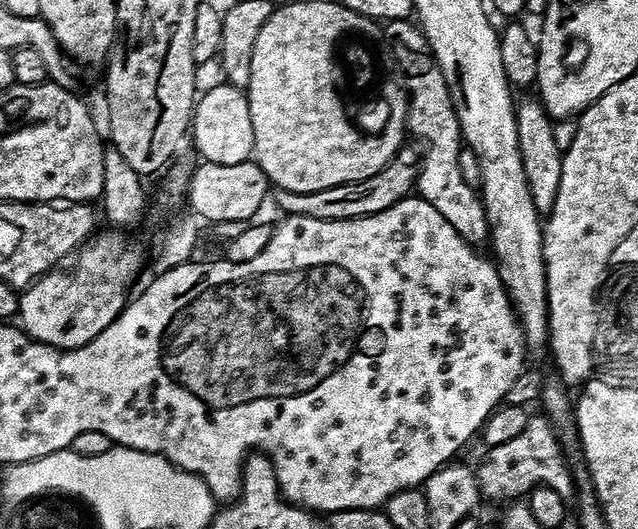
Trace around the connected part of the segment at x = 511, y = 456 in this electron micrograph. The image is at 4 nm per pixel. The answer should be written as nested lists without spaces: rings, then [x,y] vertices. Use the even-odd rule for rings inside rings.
[[[530,415],[523,434],[488,449],[489,453],[486,454],[481,469],[478,467],[475,472],[482,497],[489,499],[490,496],[493,500],[513,502],[542,486],[554,488],[566,498],[572,497],[573,476],[565,465],[561,444],[553,433],[554,425],[544,415],[541,416]]]

